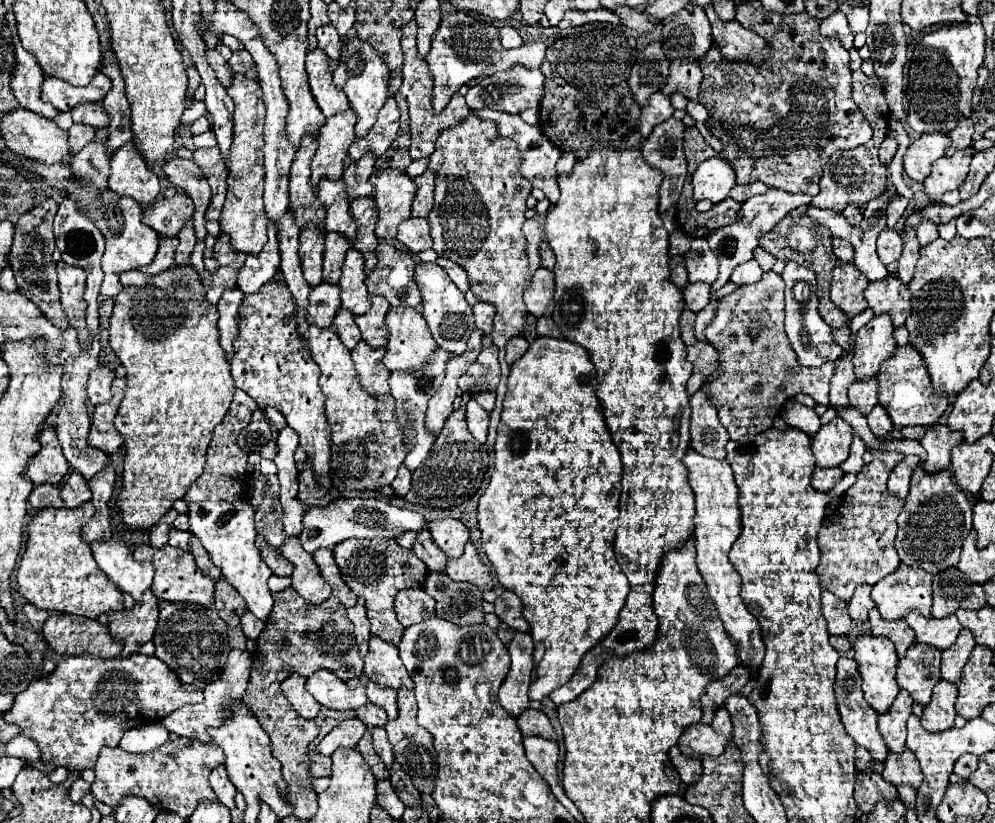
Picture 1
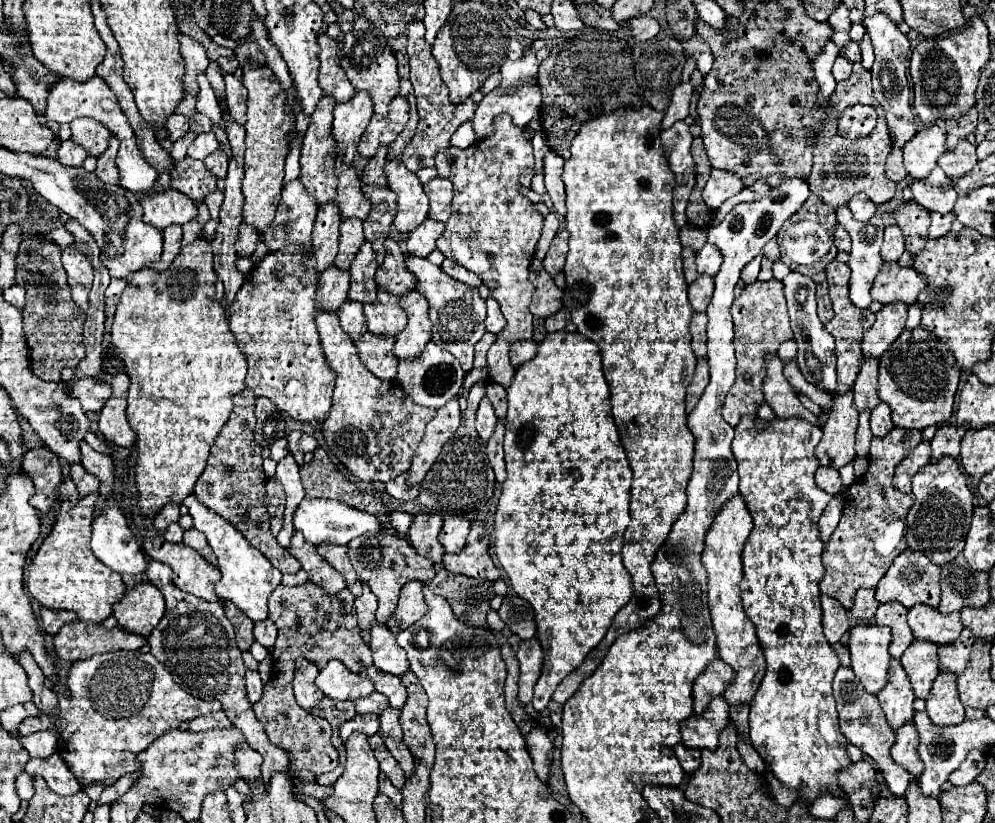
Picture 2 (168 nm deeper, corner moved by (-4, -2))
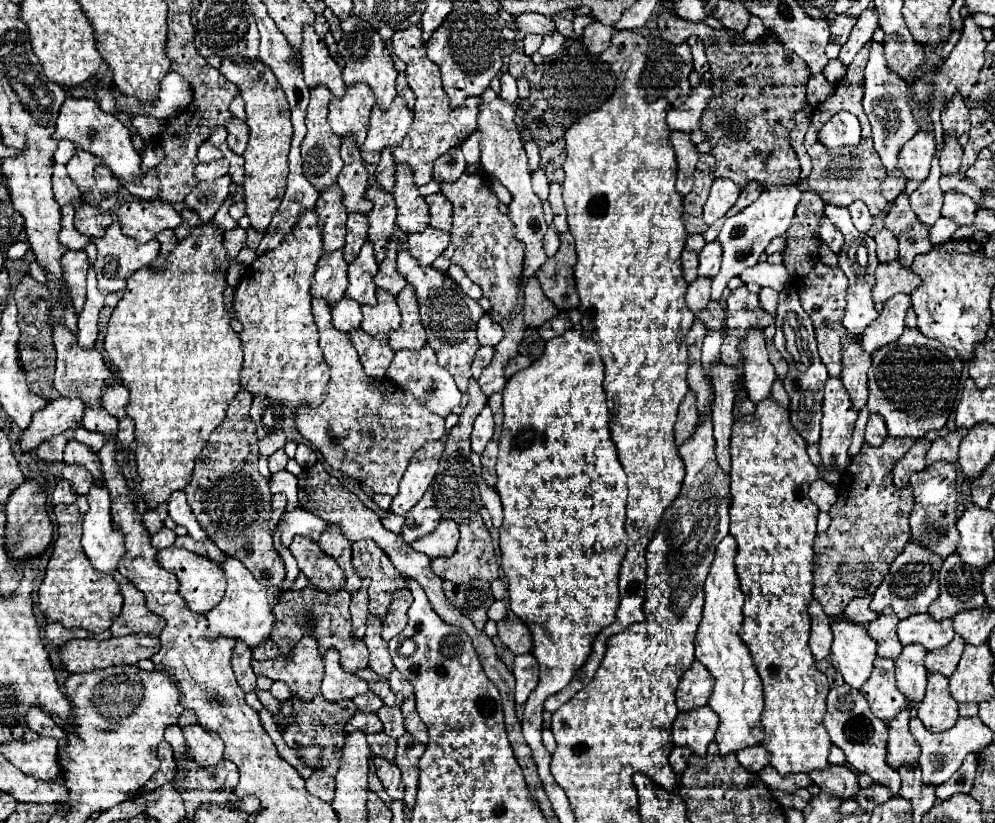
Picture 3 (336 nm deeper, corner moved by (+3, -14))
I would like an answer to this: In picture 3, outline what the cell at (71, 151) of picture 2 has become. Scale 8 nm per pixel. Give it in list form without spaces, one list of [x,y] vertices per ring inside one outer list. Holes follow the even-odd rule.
[[[55,164],[55,172],[53,172],[53,192],[55,192],[55,200],[57,200],[59,206],[75,204],[75,208],[81,208],[81,202],[79,202],[81,192],[73,184],[73,180],[67,176],[63,164]]]

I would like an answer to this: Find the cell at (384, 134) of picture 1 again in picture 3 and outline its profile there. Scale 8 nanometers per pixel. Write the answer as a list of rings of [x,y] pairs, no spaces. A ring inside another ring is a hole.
[[[395,98],[387,110],[373,108],[371,112],[371,128],[367,134],[365,144],[361,146],[361,156],[369,164],[377,164],[381,158],[381,150],[385,146],[397,146],[409,126],[413,122],[413,110],[409,110],[407,102],[403,98]]]

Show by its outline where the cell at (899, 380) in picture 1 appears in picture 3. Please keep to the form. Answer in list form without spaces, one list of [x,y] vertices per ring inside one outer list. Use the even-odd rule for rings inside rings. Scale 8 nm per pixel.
[[[905,328],[893,344],[873,352],[871,360],[867,408],[885,418],[889,436],[911,436],[917,440],[929,430],[945,426],[957,398],[963,370],[963,360],[957,352],[945,348],[939,340],[923,336],[917,328]]]

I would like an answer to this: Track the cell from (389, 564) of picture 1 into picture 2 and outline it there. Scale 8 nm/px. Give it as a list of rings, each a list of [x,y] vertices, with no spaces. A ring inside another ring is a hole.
[[[380,532],[380,534],[364,534],[348,544],[348,558],[356,574],[360,576],[360,582],[366,584],[376,596],[378,596],[378,610],[376,610],[376,620],[380,624],[386,624],[398,604],[398,594],[402,586],[410,580],[418,580],[422,584],[428,584],[432,576],[436,574],[434,564],[418,556],[412,544],[406,538],[398,538],[396,534]]]

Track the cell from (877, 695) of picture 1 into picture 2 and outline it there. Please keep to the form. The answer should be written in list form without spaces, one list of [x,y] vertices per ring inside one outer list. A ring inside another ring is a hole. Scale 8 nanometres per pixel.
[[[856,626],[850,630],[852,670],[872,694],[878,694],[890,680],[890,652],[892,634],[888,626]]]

